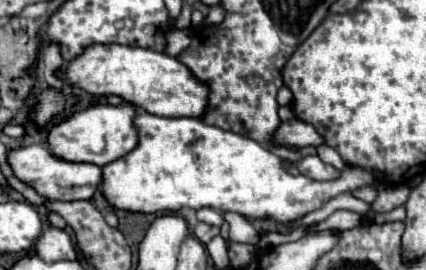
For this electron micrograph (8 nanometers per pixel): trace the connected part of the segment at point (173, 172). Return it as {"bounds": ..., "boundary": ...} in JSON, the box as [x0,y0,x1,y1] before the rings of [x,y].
{"bounds":[102,111,376,223],"boundary":[[[142,111],[138,115],[138,131],[142,131],[138,147],[130,151],[130,155],[124,155],[122,159],[116,159],[114,163],[108,163],[104,167],[102,177],[102,189],[108,197],[110,205],[126,211],[136,213],[160,213],[160,211],[180,211],[182,207],[190,207],[194,211],[202,207],[212,207],[222,213],[234,211],[248,219],[268,219],[276,223],[292,223],[296,219],[302,219],[310,211],[320,209],[326,201],[332,197],[354,191],[362,185],[376,183],[376,171],[368,171],[364,167],[352,167],[348,165],[340,179],[332,181],[314,181],[306,175],[292,175],[290,161],[280,159],[270,149],[262,147],[250,137],[224,131],[214,125],[206,125],[202,119],[188,119],[188,117],[158,117]]]}

